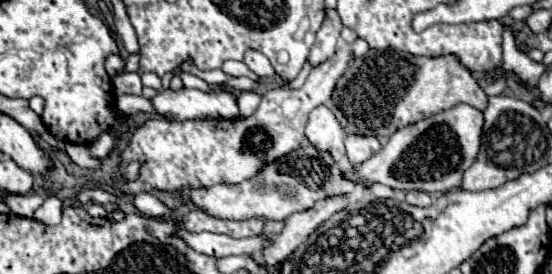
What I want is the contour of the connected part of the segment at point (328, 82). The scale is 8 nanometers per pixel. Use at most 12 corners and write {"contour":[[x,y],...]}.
{"contour":[[360,37],[246,119],[150,119],[122,151],[130,195],[254,177],[300,147]]}

